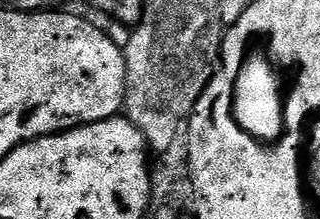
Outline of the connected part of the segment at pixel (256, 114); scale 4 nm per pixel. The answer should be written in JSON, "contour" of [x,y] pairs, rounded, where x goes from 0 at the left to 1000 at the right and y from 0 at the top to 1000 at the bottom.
{"contour":[[[797,151],[772,205],[759,205],[759,242],[747,242],[747,315],[734,315],[734,352],[722,352],[722,425],[709,425],[709,534],[722,534],[722,571],[784,644],[784,662],[809,662],[809,680],[872,680],[875,644],[897,644],[906,621],[894,566],[909,461],[947,425],[947,279],[897,279],[872,224],[859,224],[859,169],[847,151]]]}

